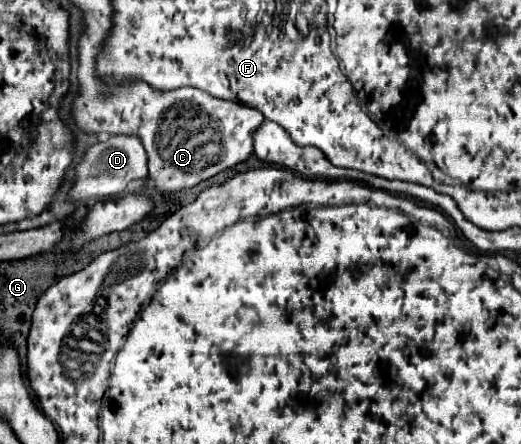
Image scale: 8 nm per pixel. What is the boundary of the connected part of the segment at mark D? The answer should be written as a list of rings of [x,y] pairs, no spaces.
[[[118,135],[86,149],[84,159],[76,165],[76,181],[70,189],[70,201],[86,201],[94,197],[114,197],[126,189],[132,179],[146,179],[148,159],[138,139]]]

